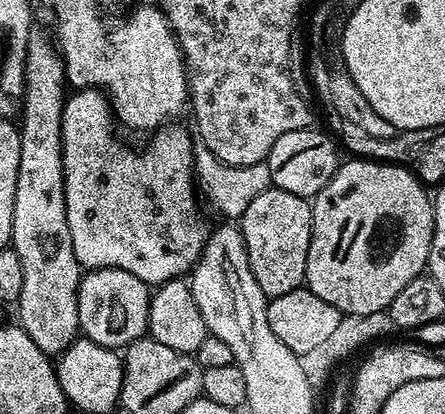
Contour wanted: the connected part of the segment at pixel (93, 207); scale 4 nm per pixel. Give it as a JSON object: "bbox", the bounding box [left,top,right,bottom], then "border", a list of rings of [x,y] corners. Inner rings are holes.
{"bbox":[62,88,210,286],"border":[[[82,88],[73,91],[65,99],[62,110],[62,142],[64,143],[64,189],[66,190],[66,222],[70,226],[70,242],[74,246],[74,258],[78,258],[81,269],[91,270],[94,268],[117,268],[126,270],[134,274],[144,284],[149,286],[159,286],[168,280],[184,278],[191,273],[200,260],[200,255],[204,249],[204,244],[208,241],[210,224],[204,221],[204,216],[200,213],[200,208],[196,205],[198,200],[198,188],[194,183],[194,140],[184,128],[180,126],[165,126],[157,128],[151,133],[148,149],[139,156],[132,148],[127,148],[122,141],[116,137],[117,121],[114,119],[111,104],[108,103],[107,96],[99,88]]]}

